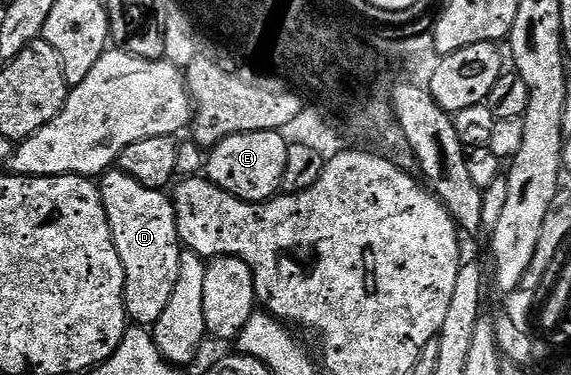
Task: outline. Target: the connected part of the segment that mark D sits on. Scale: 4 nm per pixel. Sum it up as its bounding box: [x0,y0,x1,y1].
[99,171,183,327]

